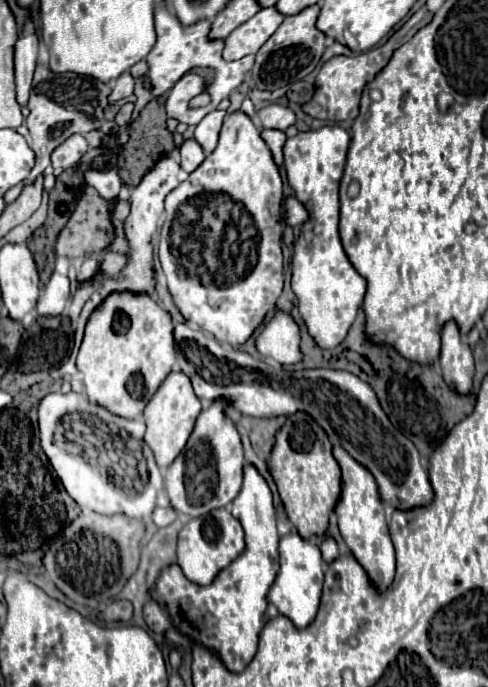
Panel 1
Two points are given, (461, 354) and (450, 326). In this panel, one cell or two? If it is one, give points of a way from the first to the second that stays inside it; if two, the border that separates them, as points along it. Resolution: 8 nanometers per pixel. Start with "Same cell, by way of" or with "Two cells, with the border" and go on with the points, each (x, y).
Same cell, by way of (449, 342)

